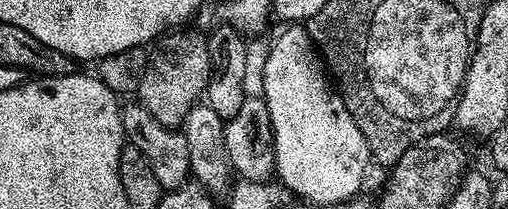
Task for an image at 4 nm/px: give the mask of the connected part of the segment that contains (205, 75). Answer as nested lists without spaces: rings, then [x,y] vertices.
[[[171,30],[158,37],[149,49],[150,61],[136,93],[153,118],[172,129],[181,129],[188,110],[192,110],[205,93],[212,73],[207,37],[203,33],[186,31]]]

